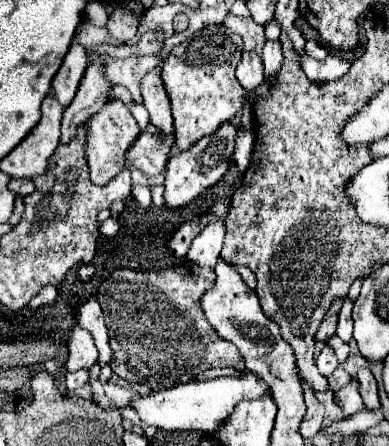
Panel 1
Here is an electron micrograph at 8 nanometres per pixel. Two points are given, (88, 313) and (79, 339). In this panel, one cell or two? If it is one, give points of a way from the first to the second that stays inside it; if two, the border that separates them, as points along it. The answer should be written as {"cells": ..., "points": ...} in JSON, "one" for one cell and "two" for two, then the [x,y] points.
{"cells":"two","points":[[76,325],[85,328],[92,334],[99,352],[99,361]]}

